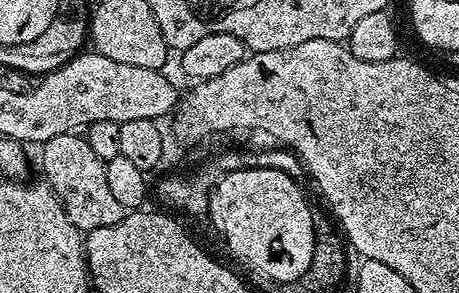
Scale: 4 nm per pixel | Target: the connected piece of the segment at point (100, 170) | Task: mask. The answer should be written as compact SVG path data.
M84 134L56 135L51 137L51 141L40 144L39 151L41 151L41 171L45 174L42 175L44 182L48 183L51 190L56 193L57 200L63 205L71 225L75 225L78 231L88 233L95 229L103 229L125 218L127 214L125 208L119 205L119 201L115 201L107 185L106 163L95 157L95 152L91 150L91 145L87 145Z

